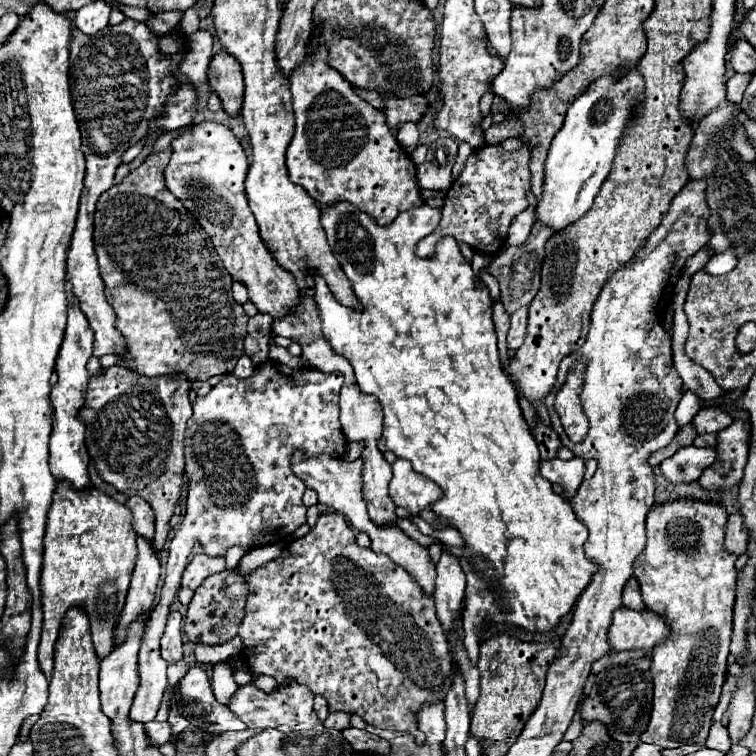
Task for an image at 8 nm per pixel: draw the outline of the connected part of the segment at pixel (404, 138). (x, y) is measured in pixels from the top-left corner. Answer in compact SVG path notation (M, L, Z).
M404 122L398 126L398 134L396 134L398 142L404 146L404 150L410 154L416 146L418 146L418 128L414 122Z

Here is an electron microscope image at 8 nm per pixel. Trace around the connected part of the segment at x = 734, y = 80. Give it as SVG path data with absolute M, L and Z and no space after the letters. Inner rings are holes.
M734 74L730 80L728 80L728 100L730 102L736 102L736 104L740 104L740 100L742 100L742 94L744 94L744 90L746 90L746 86L748 86L748 82L752 80L752 74Z

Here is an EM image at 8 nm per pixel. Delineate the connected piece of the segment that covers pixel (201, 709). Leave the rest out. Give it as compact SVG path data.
M192 666L168 696L178 698L178 710L194 722L194 730L202 730L204 734L244 730L244 724L214 698L210 678L200 666Z

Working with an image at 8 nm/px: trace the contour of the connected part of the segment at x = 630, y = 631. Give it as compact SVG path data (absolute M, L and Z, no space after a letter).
M618 608L612 616L608 642L612 652L622 650L642 650L650 652L656 644L668 638L668 624L660 620L652 610L636 612L630 608Z

